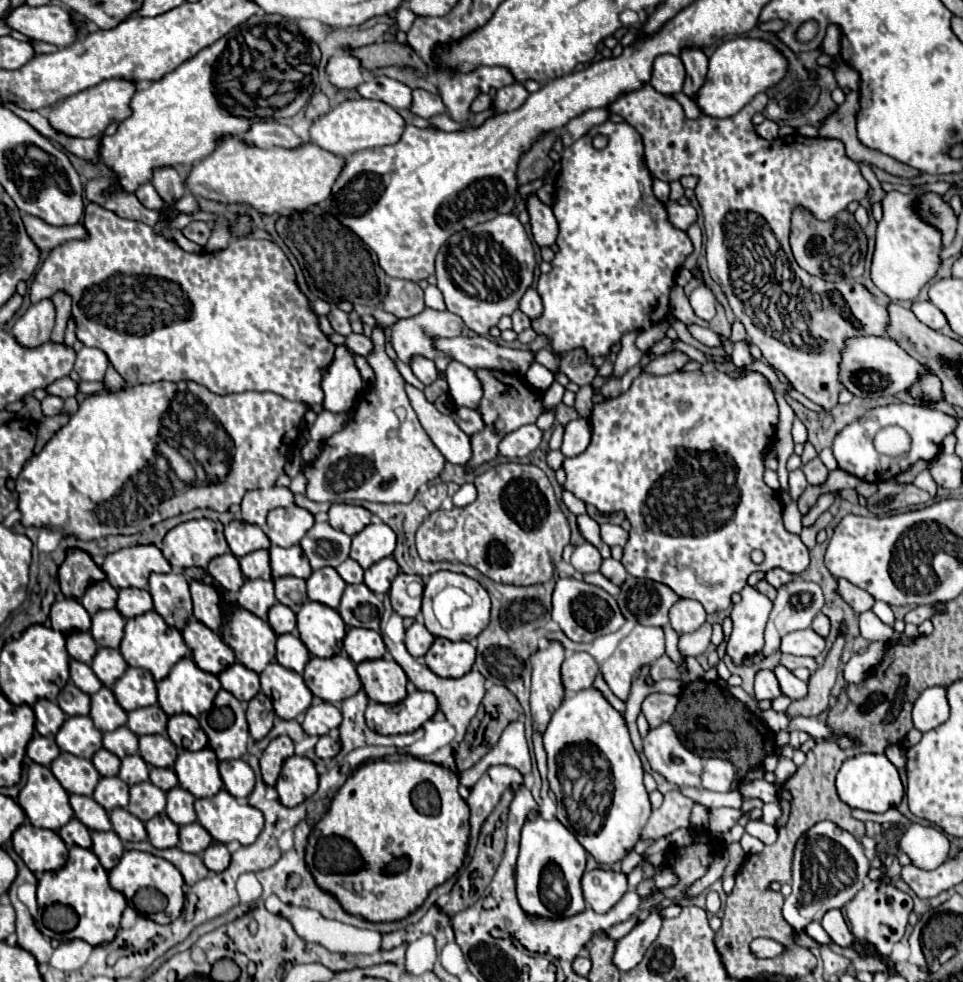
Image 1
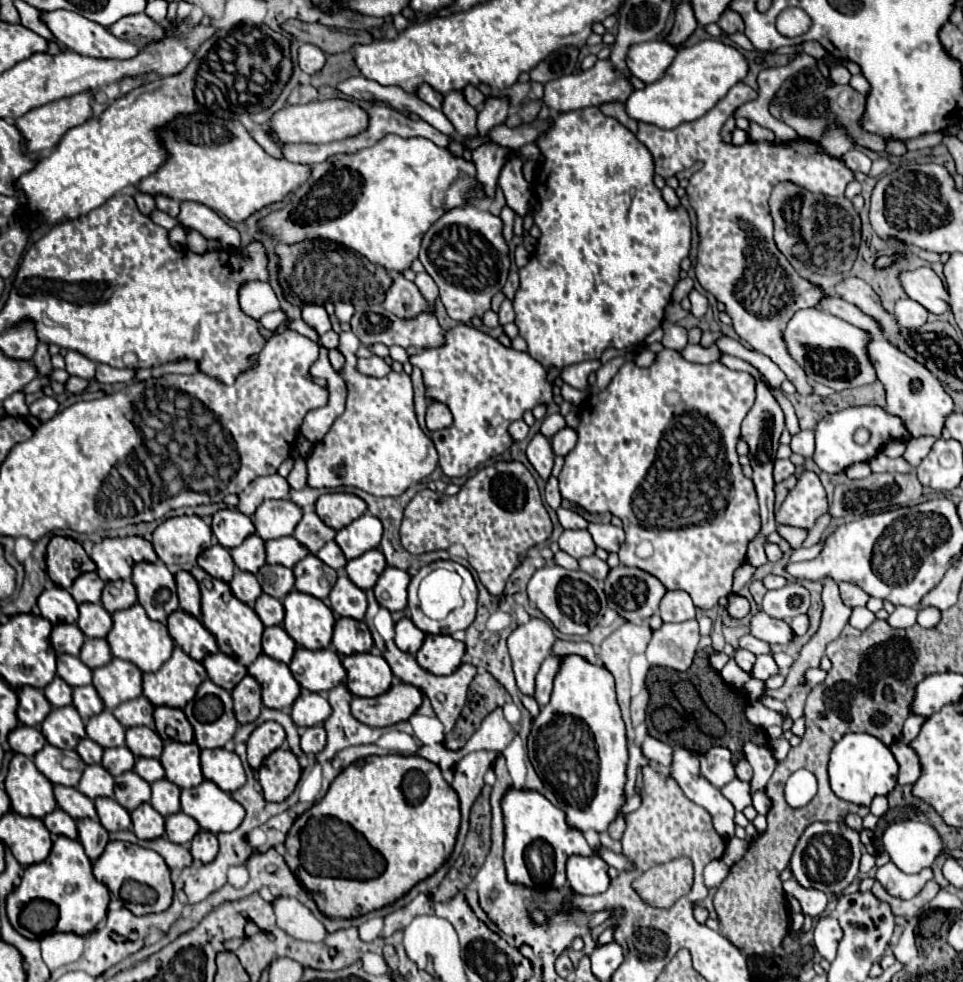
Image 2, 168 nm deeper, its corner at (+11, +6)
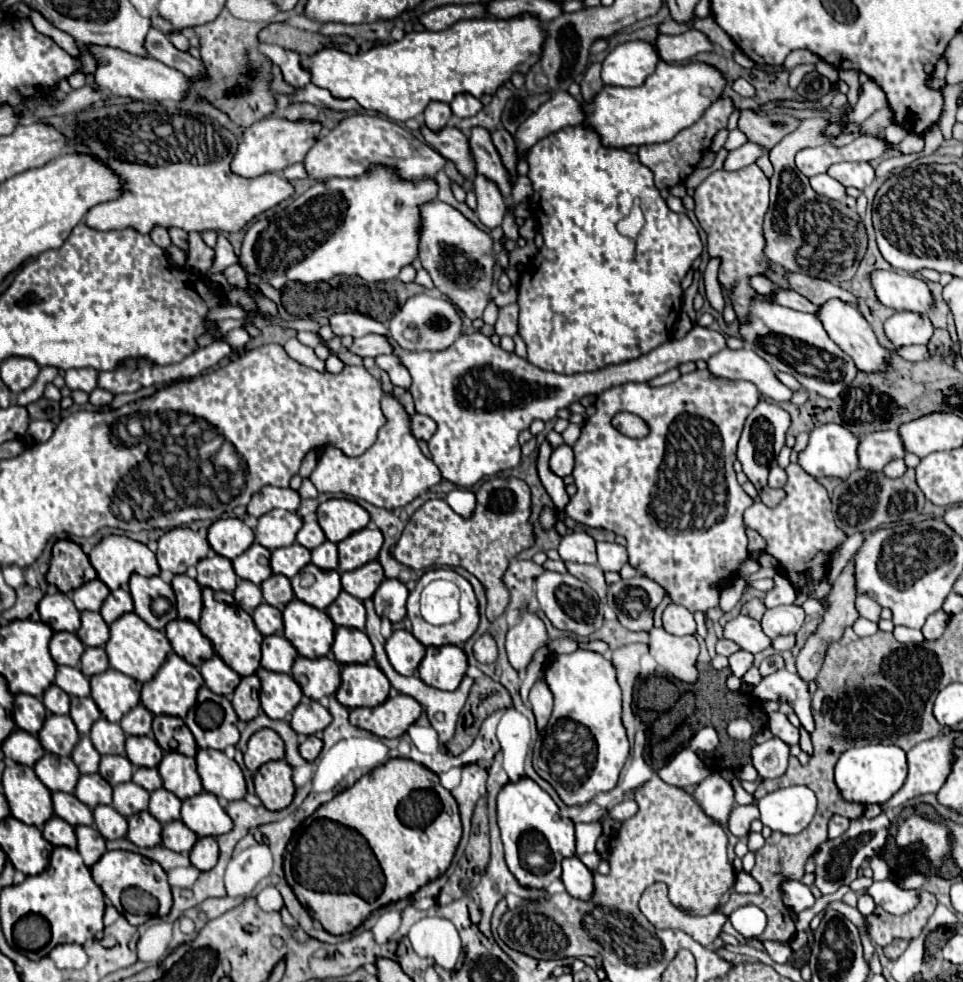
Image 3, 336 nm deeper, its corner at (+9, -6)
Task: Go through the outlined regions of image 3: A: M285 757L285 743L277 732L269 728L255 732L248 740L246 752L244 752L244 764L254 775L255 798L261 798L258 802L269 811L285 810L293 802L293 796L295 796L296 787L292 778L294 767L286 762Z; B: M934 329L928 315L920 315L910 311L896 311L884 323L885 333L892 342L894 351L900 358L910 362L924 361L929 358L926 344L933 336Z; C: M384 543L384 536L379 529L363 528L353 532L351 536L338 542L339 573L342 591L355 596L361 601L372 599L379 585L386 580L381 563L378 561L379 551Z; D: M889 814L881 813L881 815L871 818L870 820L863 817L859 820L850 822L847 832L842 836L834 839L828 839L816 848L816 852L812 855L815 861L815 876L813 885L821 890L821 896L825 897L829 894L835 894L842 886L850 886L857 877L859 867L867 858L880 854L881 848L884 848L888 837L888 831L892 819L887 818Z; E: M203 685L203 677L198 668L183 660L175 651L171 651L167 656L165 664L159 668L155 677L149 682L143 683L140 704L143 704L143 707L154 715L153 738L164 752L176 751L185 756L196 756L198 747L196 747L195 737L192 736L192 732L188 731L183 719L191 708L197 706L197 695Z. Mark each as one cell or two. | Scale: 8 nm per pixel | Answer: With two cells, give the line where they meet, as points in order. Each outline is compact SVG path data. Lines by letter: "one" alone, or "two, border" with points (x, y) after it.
A: two, border (284, 759), (267, 761), (254, 775)
B: two, border (925, 345), (910, 344), (895, 348)
C: two, border (377, 559), (367, 561), (355, 569), (341, 570), (339, 572)
D: one
E: two, border (154, 715), (174, 715), (182, 719)

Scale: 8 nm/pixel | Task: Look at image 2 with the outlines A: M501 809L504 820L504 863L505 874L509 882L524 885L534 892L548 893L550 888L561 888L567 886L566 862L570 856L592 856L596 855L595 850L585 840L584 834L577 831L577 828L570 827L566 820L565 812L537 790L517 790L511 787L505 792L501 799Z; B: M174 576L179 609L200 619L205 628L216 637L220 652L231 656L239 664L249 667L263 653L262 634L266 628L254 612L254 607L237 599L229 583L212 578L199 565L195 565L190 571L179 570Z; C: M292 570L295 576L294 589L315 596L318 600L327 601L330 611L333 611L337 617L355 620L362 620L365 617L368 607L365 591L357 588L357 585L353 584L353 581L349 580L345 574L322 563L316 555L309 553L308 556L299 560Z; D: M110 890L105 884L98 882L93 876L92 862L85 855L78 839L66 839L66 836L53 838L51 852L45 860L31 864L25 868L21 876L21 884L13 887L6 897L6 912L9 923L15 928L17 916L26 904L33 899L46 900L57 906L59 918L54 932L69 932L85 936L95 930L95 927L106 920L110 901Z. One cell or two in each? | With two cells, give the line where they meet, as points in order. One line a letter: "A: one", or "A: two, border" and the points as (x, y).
A: one
B: two, border (190, 571), (189, 573), (196, 581), (199, 589), (200, 618)
C: two, border (340, 573), (328, 593), (327, 600)
D: one

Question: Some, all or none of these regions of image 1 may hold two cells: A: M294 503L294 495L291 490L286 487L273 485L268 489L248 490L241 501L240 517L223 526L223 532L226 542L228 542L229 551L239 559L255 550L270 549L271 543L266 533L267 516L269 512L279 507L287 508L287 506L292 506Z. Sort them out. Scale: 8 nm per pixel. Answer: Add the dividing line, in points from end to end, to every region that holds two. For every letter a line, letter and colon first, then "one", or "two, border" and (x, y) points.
A: two, border (239, 518), (247, 523), (258, 525), (265, 530)

